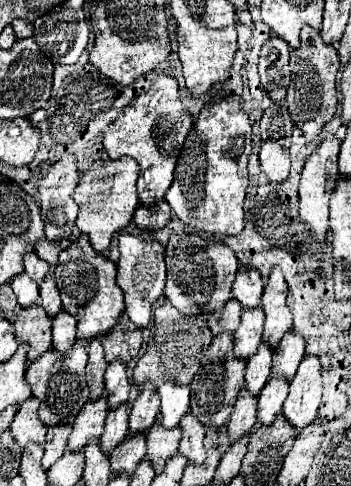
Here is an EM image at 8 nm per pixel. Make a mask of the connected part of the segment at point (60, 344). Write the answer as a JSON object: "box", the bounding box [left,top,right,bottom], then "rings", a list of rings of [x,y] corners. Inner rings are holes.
{"box":[52,311,76,353],"rings":[[[60,311],[52,321],[52,347],[60,353],[66,353],[76,339],[76,319]]]}

